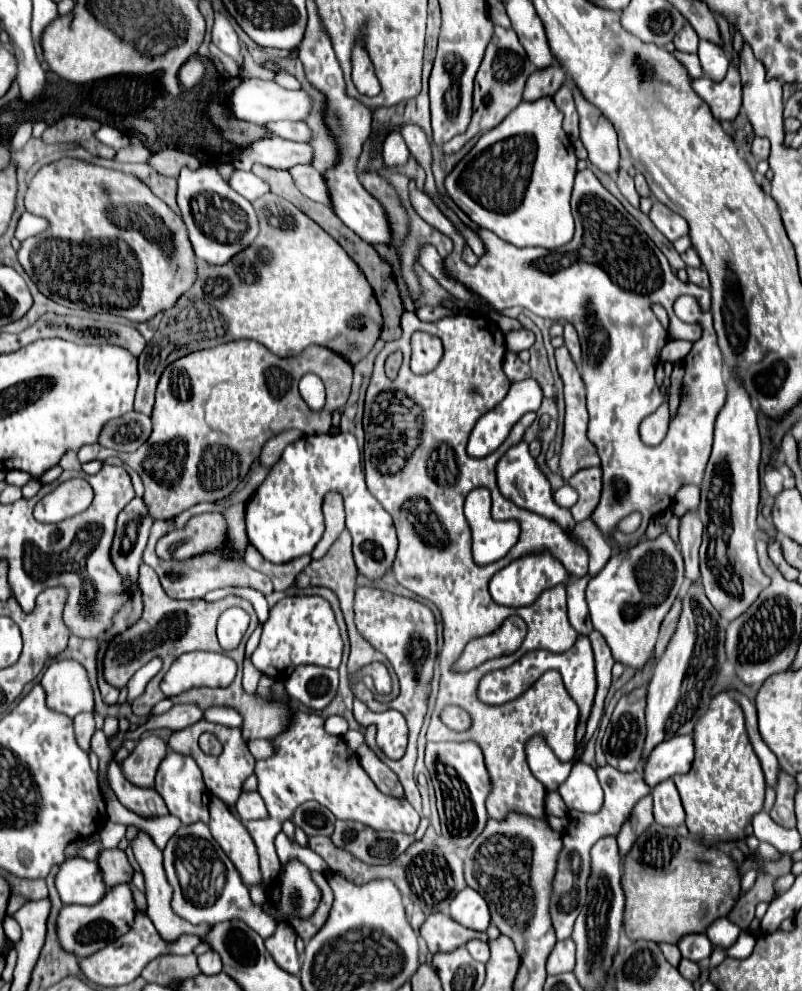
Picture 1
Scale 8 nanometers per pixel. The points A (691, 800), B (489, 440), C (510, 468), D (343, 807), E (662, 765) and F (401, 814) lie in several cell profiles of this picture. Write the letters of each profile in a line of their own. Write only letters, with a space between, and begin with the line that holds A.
A
B
C
D F
E

